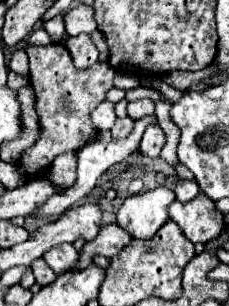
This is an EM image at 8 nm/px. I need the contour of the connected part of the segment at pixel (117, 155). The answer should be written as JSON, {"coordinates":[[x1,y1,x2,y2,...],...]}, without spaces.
{"coordinates":[[150,114,150,116,146,116,146,118,136,120,136,122,134,122,134,128,132,128,132,132,130,132,130,136,126,136,126,138,122,138,122,140,110,140,110,142,96,140,96,142,86,144,86,146,76,154,76,156,78,156,78,182,76,182,76,186,74,186,74,188,68,188,64,194,50,196,50,200,46,200,46,204,42,204,42,208,38,208,38,212,34,212,34,216,38,216,38,218,52,218,52,216,60,216,66,208,74,206,74,202,78,202,78,200,86,198,86,196,92,192,94,182,98,180,98,176,100,176,102,172,106,172,110,166,114,166,114,164,122,162,124,158,128,158,128,156,134,152,134,150,132,150,132,146,136,146,134,142,140,142,144,128,146,128,146,126,150,126,150,124,158,124,156,114]]}

